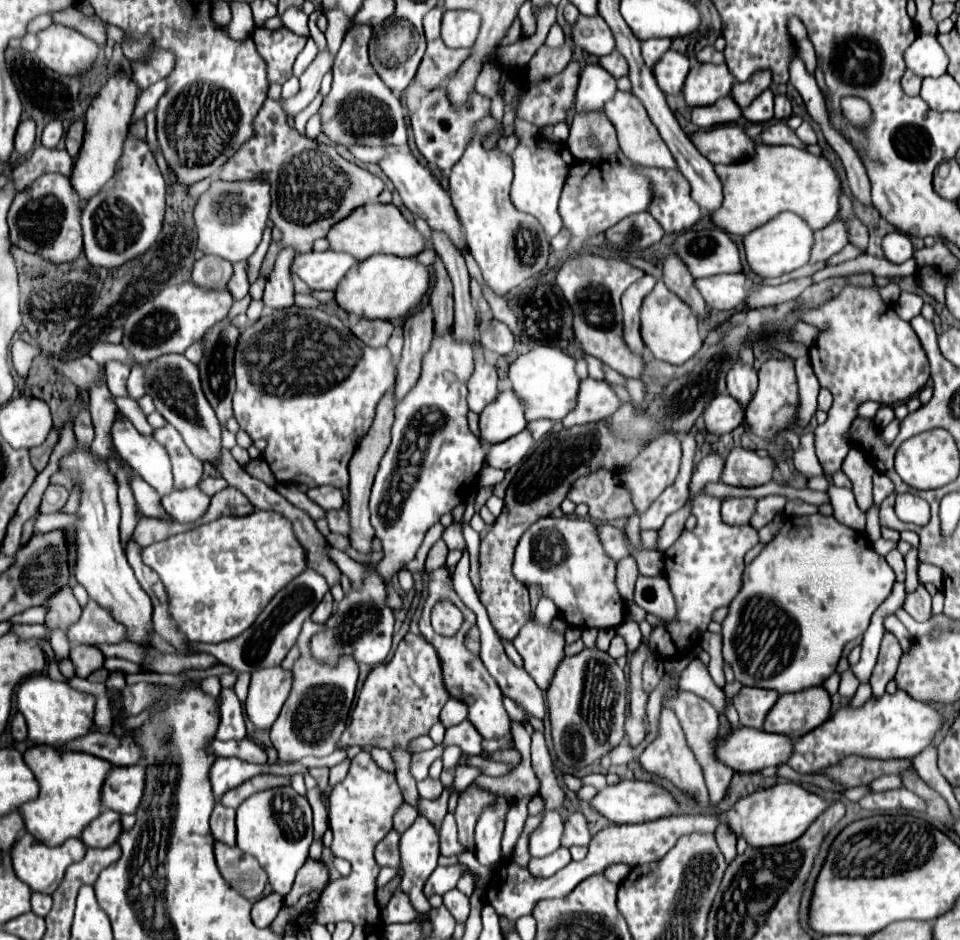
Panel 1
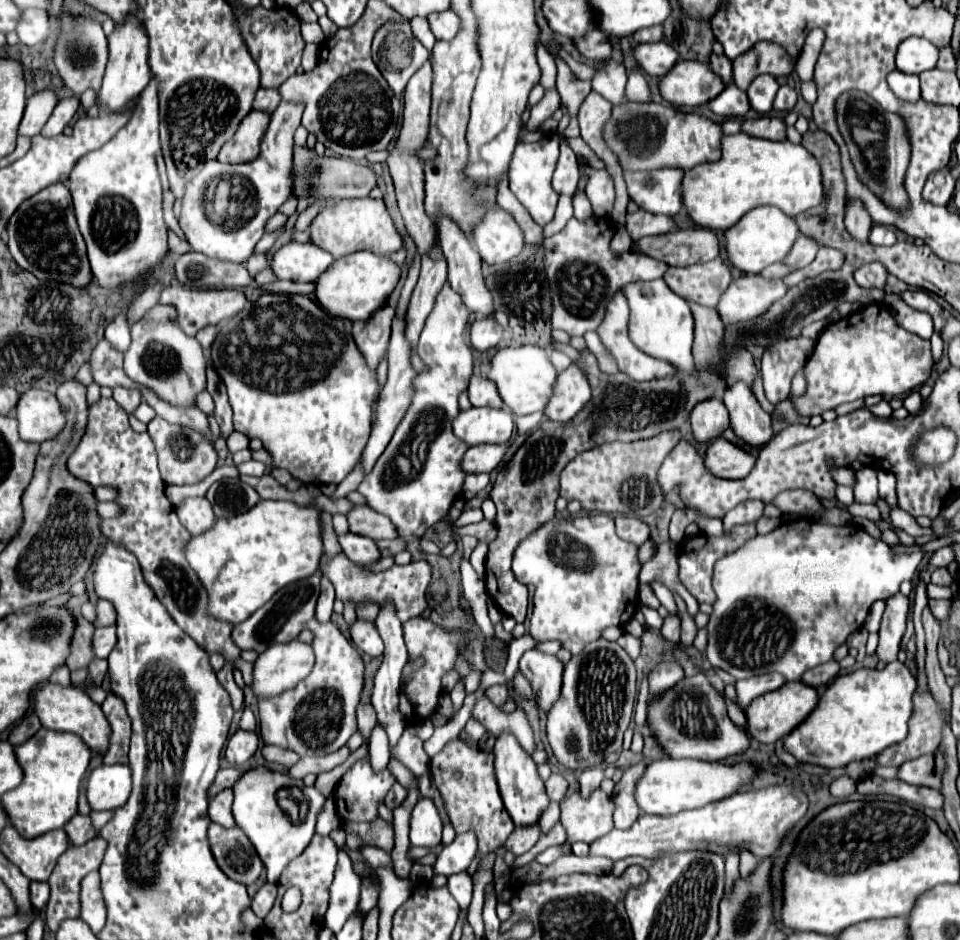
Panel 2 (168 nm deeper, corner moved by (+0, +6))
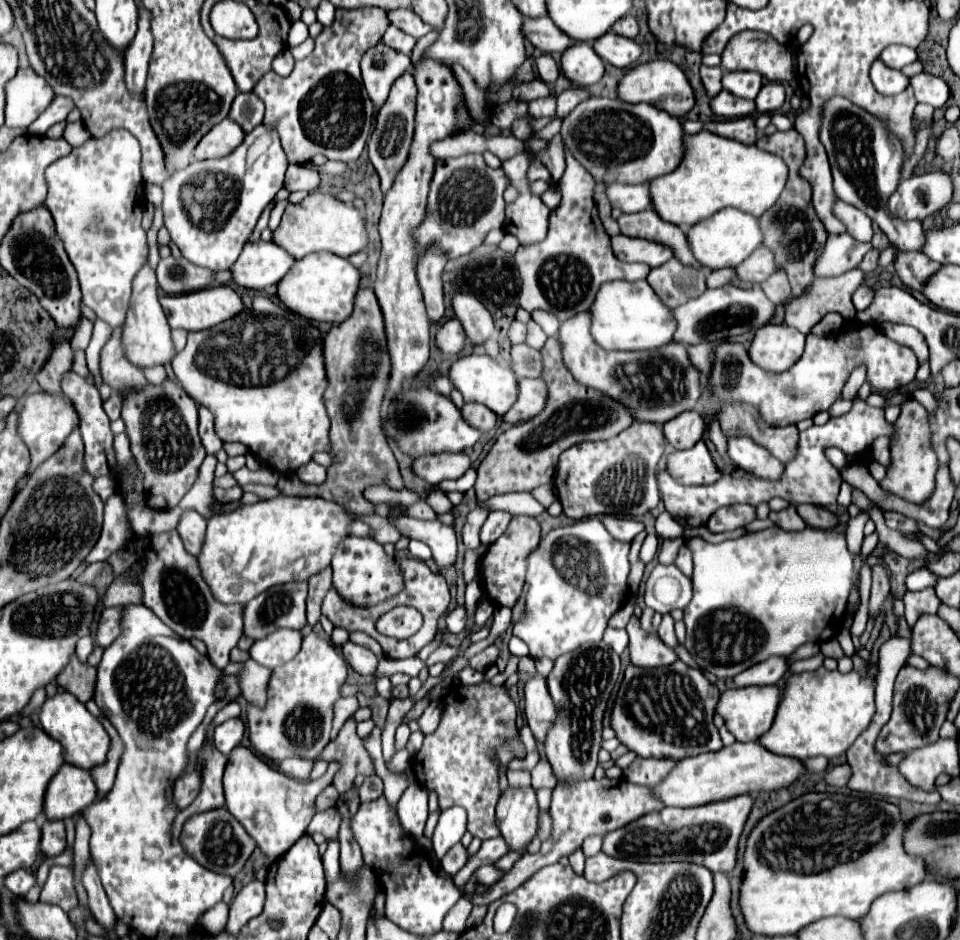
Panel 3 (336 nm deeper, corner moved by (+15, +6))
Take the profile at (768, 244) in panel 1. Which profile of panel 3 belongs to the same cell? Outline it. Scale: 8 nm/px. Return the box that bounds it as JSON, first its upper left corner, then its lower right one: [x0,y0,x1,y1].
[688,208,762,270]

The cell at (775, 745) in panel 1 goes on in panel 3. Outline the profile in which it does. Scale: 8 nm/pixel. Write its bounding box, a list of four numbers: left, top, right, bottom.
[612,660,722,758]

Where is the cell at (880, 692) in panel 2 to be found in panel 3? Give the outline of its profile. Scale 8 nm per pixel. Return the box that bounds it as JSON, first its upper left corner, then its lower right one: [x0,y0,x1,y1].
[760,668,874,760]

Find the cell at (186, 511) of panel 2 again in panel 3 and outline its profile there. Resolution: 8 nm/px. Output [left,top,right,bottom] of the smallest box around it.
[176,510,206,556]

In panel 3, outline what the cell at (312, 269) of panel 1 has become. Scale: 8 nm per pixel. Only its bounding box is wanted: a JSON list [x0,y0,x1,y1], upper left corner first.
[232,240,294,290]

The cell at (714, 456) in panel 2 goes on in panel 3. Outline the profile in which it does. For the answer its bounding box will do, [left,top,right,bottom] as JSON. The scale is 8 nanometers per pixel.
[668,440,722,484]

